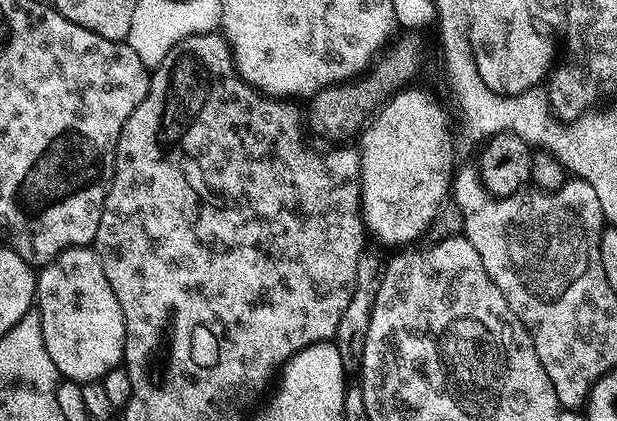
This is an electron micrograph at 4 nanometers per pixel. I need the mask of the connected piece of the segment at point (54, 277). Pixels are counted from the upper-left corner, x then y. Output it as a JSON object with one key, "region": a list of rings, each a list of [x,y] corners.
{"region":[[[74,246],[72,250],[65,250],[63,253],[54,258],[52,262],[48,262],[40,267],[37,274],[37,293],[35,295],[35,309],[41,315],[41,327],[43,328],[43,344],[47,348],[47,352],[51,356],[51,360],[55,360],[55,368],[58,375],[62,379],[68,380],[73,384],[84,384],[87,382],[95,382],[104,378],[107,372],[118,369],[125,360],[125,321],[123,320],[123,308],[119,308],[119,300],[115,296],[115,292],[111,288],[111,284],[107,280],[107,276],[103,272],[103,264],[97,259],[96,253],[92,249],[83,246]]]}

